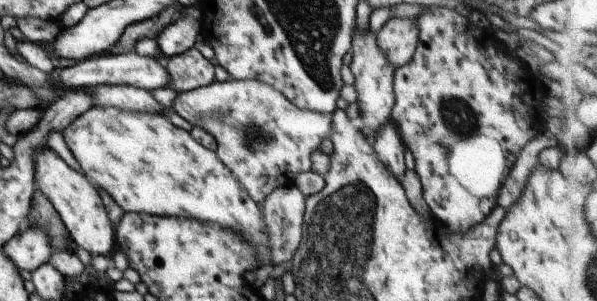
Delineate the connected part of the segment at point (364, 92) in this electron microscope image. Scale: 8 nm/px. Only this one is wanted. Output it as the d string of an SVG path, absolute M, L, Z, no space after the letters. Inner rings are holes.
M353 29L351 36L352 56L349 67L353 74L353 86L355 87L357 100L360 106L360 117L355 121L363 135L370 138L374 129L390 122L389 116L393 105L393 74L395 66L386 58L386 55L378 48L375 32L370 29Z

